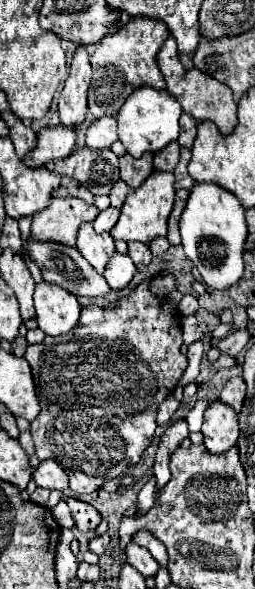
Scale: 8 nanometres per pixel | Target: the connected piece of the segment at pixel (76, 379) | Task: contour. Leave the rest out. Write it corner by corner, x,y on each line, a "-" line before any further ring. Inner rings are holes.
144,279
130,295
120,297
110,305
104,305
104,307
90,305
90,307
82,309
78,325
72,331
68,331
68,335
58,335
58,337
46,335
42,343
34,343
34,345
26,347
24,359
30,363
30,369
34,375
34,385
36,385
36,395
40,399
40,407
42,407
38,419
30,423
32,425
32,439
36,445
36,455
40,461
54,459
56,463
60,463
62,469
66,469
66,473
70,477
72,491
78,495
86,495
86,493
94,491
94,473
124,473
126,467
138,463
138,459
142,457
146,447
152,443
154,431
158,427
158,423
156,423
158,405
172,393
172,389
176,387
176,383
180,381
180,377
188,365
188,359
180,353
180,347
182,347
182,329
178,325
180,313
178,313
176,305
172,305
166,297
156,297
150,291
150,283
152,283
152,279

